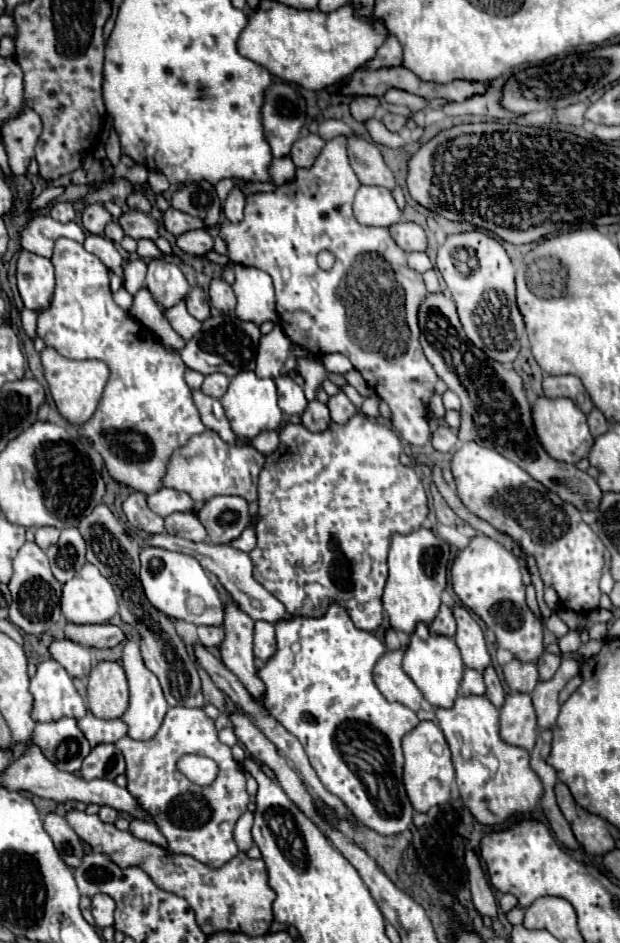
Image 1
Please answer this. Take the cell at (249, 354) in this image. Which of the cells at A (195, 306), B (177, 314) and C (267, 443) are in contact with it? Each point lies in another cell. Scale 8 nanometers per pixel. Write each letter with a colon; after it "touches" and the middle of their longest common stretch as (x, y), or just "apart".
A: touches (208, 316)
B: touches (196, 332)
C: apart

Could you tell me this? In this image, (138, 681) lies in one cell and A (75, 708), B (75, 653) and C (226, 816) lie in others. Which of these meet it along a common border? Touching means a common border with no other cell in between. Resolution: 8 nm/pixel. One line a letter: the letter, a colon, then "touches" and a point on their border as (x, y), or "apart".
A: apart
B: apart
C: touches (155, 731)

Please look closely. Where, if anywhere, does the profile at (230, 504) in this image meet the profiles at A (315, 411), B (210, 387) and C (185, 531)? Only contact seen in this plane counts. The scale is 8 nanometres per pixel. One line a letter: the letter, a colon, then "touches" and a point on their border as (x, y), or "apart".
A: apart
B: apart
C: touches (202, 524)

